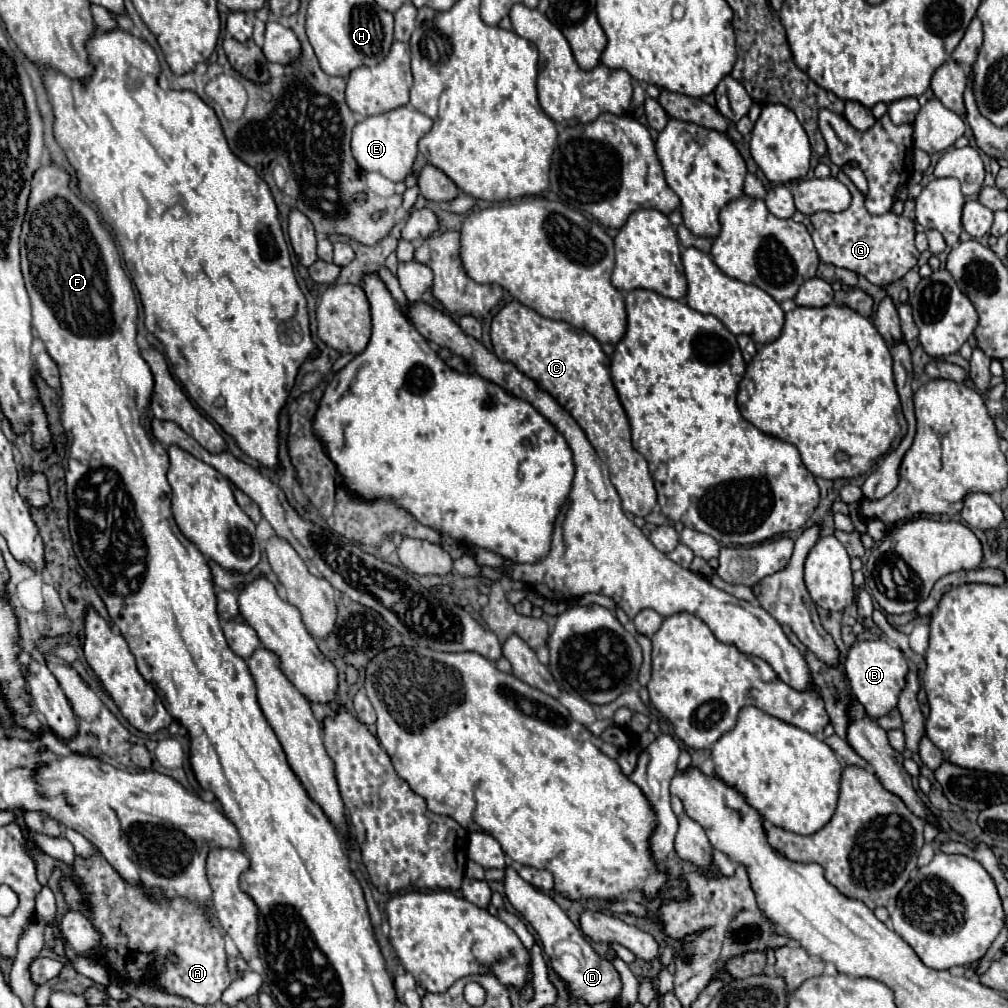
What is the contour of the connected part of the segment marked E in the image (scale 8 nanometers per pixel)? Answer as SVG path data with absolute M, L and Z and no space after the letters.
M409 105L367 117L353 129L353 139L351 139L353 157L365 171L377 171L391 181L405 181L417 155L417 141L431 129L431 125L433 121L427 115L415 111Z

